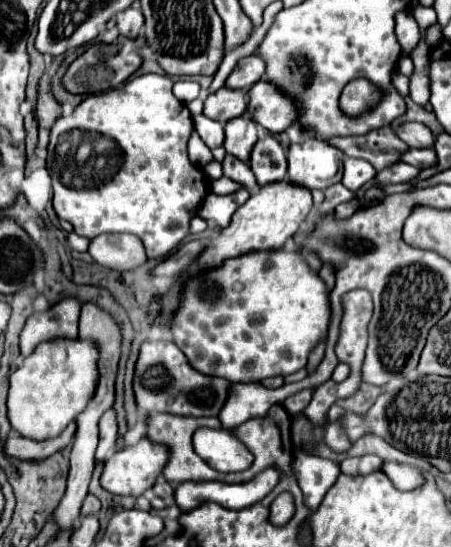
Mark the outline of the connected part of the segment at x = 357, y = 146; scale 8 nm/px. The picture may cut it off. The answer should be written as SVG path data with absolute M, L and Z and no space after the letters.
M391 126L371 130L363 136L341 136L341 138L329 138L331 146L337 146L345 156L363 158L373 164L375 170L383 170L385 166L391 166L399 162L399 156L409 148Z

